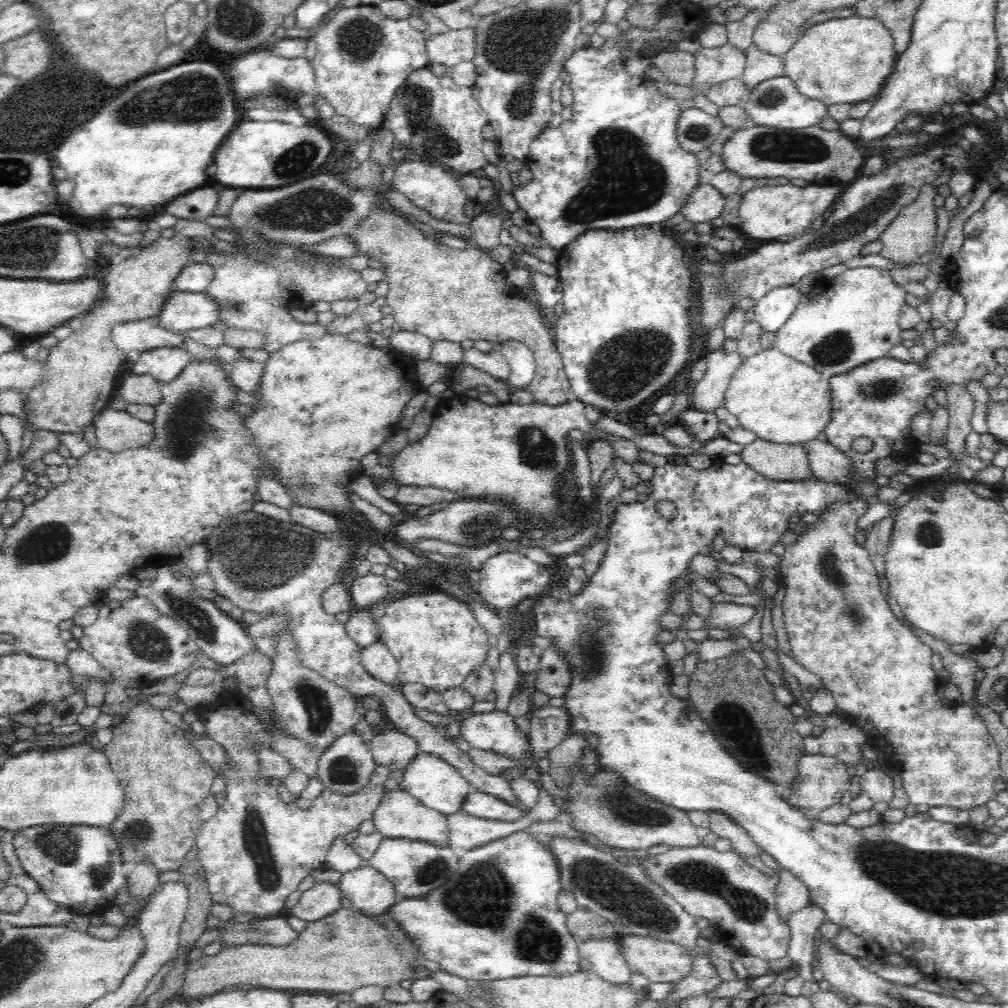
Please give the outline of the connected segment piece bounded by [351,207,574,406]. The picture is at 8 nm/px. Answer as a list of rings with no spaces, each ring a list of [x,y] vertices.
[[[381,207],[375,212],[372,213],[364,223],[362,223],[352,234],[352,238],[356,241],[357,248],[360,253],[367,254],[371,259],[379,260],[382,264],[385,264],[385,278],[390,285],[388,293],[385,295],[386,305],[392,308],[391,315],[396,321],[396,324],[400,325],[401,330],[410,331],[413,333],[418,333],[424,335],[430,340],[450,340],[452,342],[461,343],[463,340],[487,340],[491,344],[492,351],[498,351],[501,343],[506,340],[521,340],[532,352],[535,358],[535,368],[534,378],[528,386],[530,393],[533,393],[534,400],[539,401],[542,404],[550,406],[558,406],[564,404],[568,400],[574,399],[574,395],[571,394],[570,383],[566,379],[566,373],[562,366],[562,359],[558,349],[556,348],[554,337],[552,331],[548,330],[548,325],[540,313],[535,304],[528,305],[524,299],[518,300],[514,299],[512,292],[514,292],[513,287],[510,287],[505,284],[504,280],[504,267],[495,258],[490,257],[490,253],[483,251],[482,249],[475,246],[471,241],[469,244],[462,249],[454,249],[432,241],[429,237],[426,237],[420,229],[412,227],[410,223],[406,223],[405,217],[400,213],[396,213],[394,210],[386,211]]]

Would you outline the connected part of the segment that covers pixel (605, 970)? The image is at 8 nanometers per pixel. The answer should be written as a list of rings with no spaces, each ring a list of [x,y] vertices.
[[[619,935],[579,943],[579,958],[587,960],[592,971],[608,984],[631,986],[632,974],[621,956]]]

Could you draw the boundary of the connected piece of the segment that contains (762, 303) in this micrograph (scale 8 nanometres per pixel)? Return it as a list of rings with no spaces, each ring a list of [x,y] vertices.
[[[796,285],[774,288],[753,305],[754,320],[762,330],[776,332],[790,318],[800,300],[801,293]]]

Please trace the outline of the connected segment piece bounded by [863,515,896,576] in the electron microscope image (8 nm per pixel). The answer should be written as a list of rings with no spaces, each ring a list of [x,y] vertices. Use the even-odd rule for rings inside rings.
[[[888,516],[865,530],[866,542],[863,548],[869,553],[869,558],[879,576],[884,575],[886,554],[890,545],[892,531],[896,524],[896,516]]]

